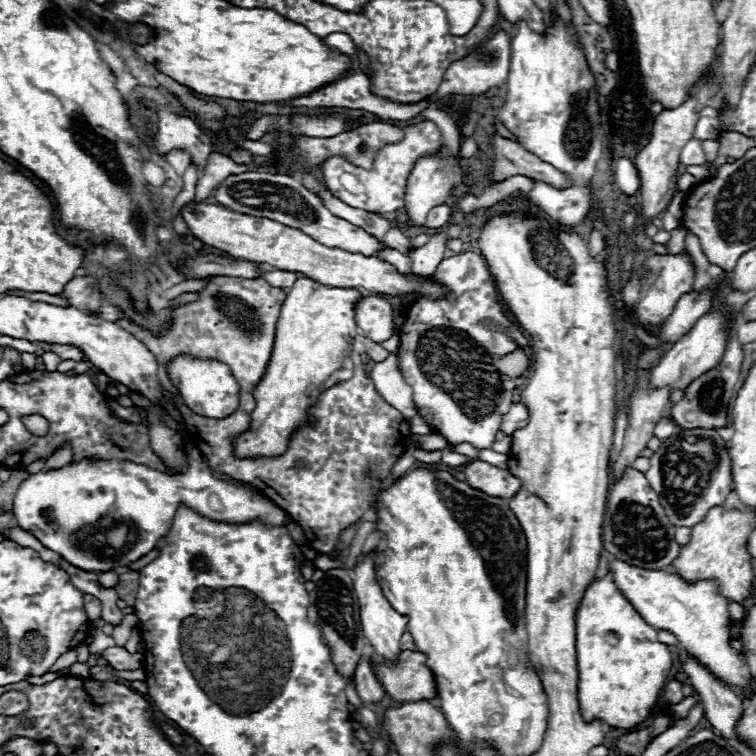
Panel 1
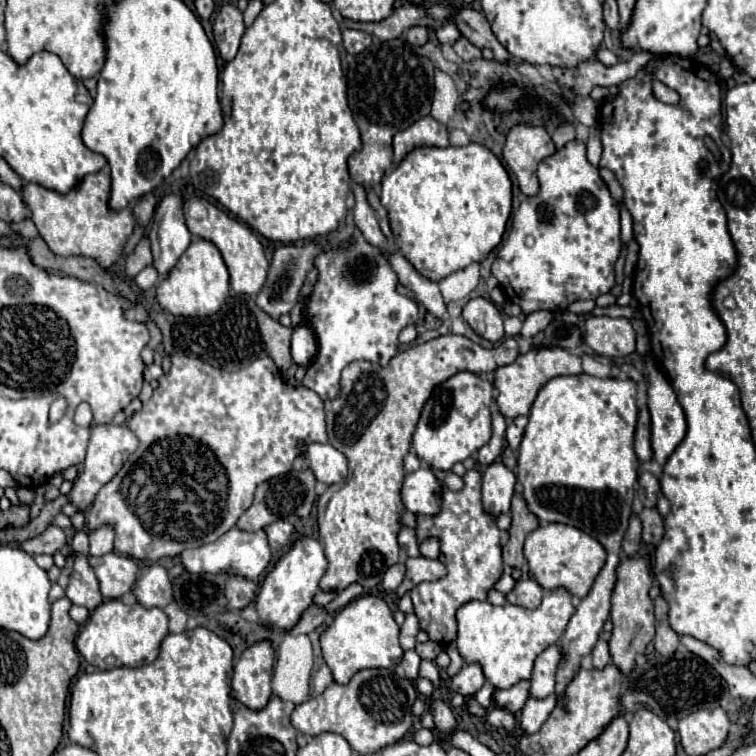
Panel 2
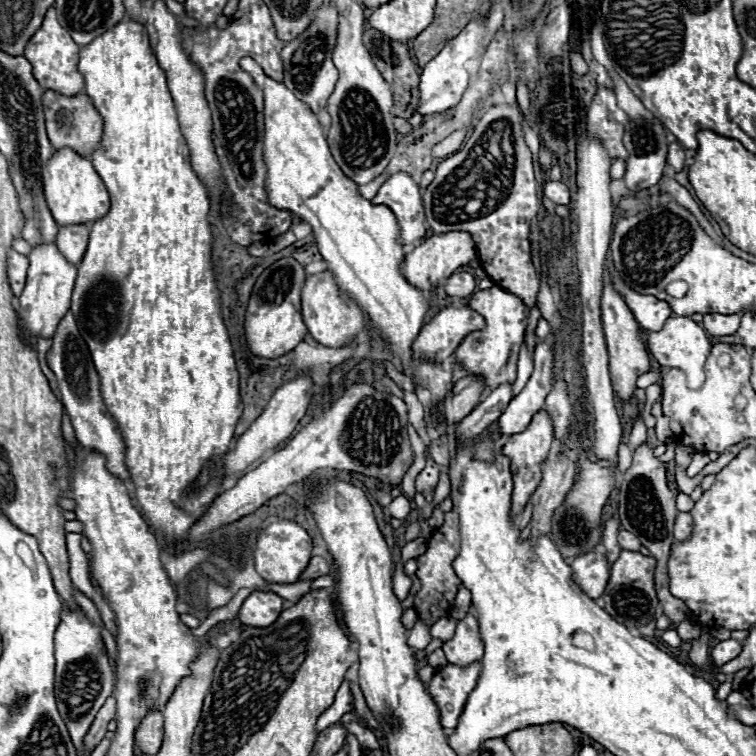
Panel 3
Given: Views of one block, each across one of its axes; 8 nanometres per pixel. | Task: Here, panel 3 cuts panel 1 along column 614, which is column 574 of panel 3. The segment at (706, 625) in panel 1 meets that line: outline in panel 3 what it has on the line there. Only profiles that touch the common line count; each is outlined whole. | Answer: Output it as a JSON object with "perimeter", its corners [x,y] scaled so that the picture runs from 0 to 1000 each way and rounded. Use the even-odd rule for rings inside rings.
{"perimeter":[[[780,730],[772,735],[765,735],[757,746],[757,765],[765,778],[780,788],[783,794],[794,791],[799,786],[802,770],[804,770],[804,743],[802,735],[794,730]]]}

